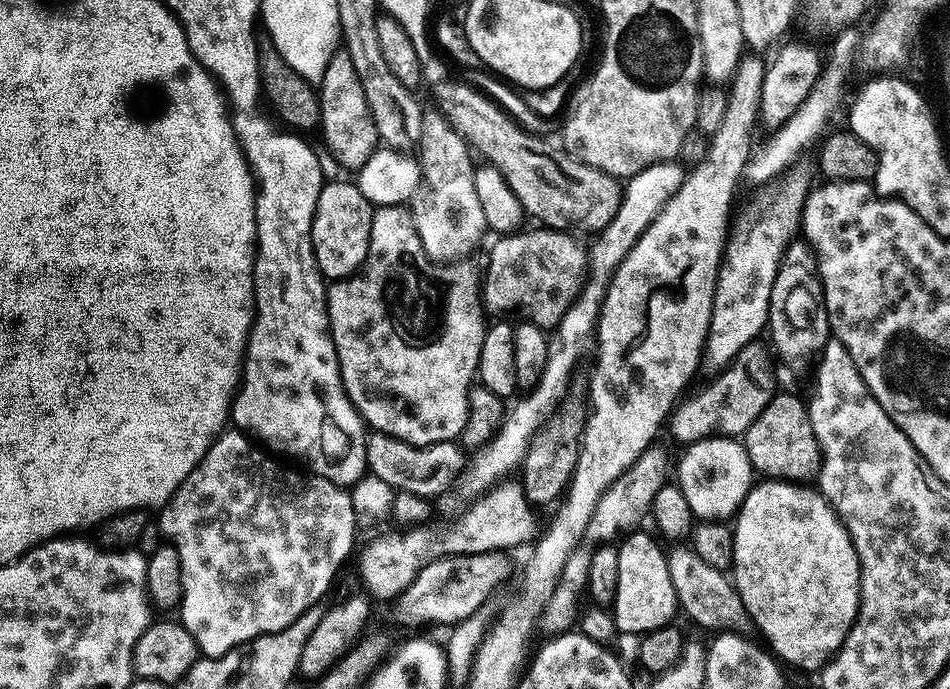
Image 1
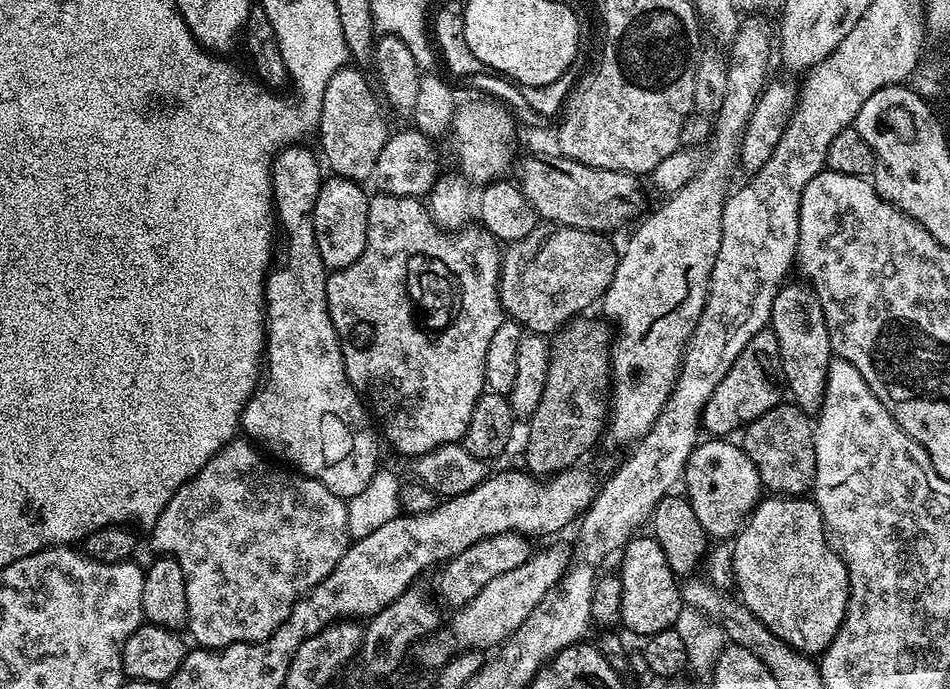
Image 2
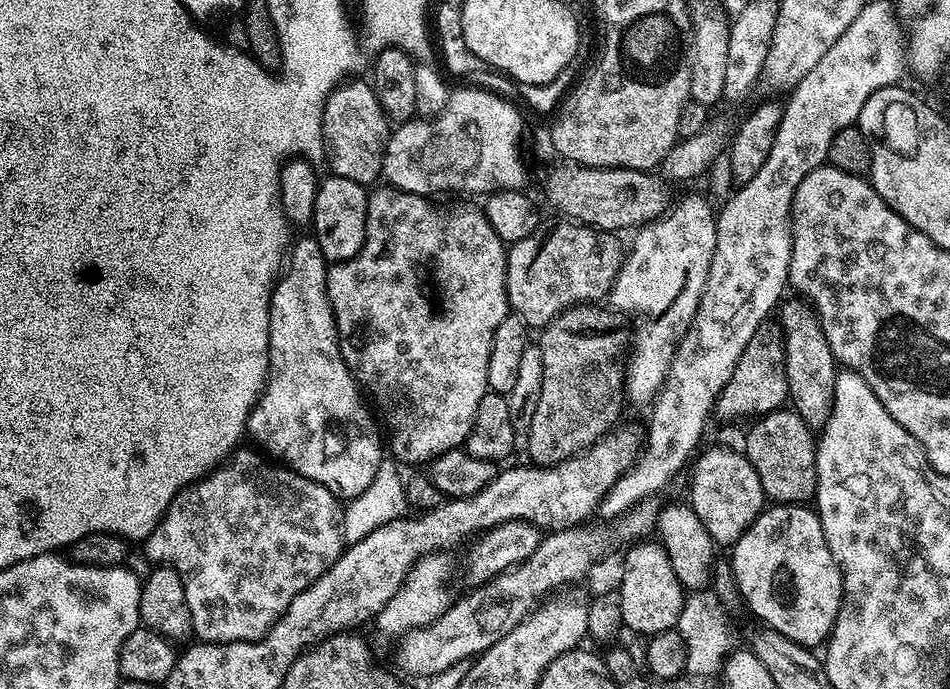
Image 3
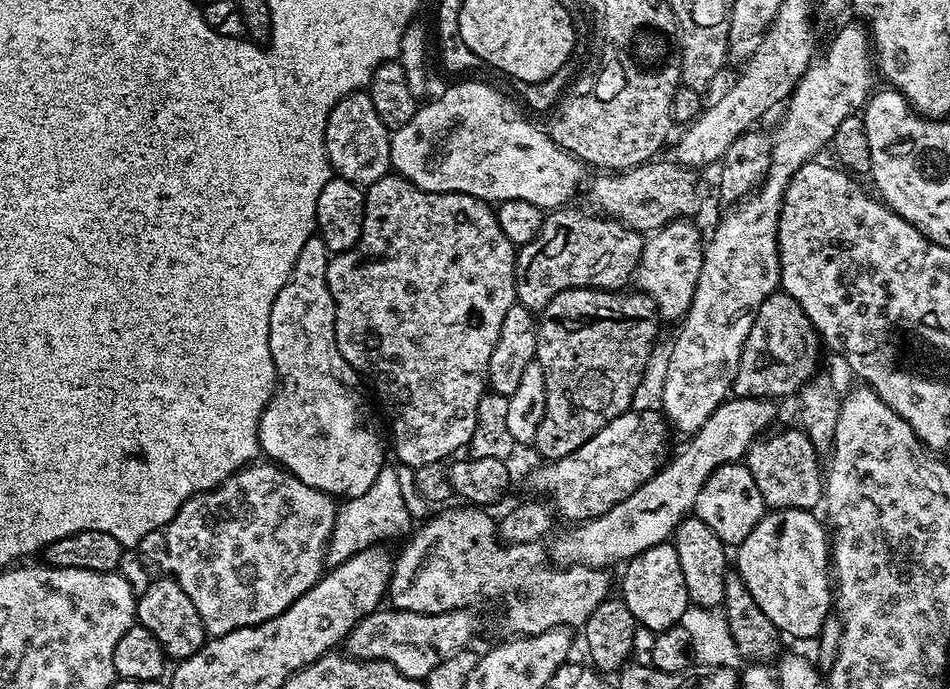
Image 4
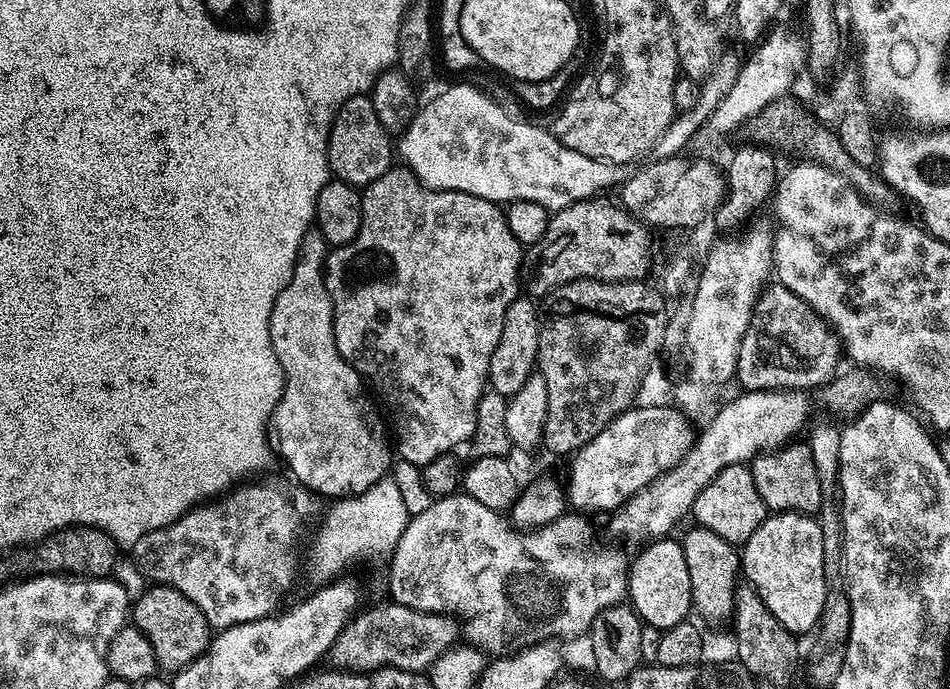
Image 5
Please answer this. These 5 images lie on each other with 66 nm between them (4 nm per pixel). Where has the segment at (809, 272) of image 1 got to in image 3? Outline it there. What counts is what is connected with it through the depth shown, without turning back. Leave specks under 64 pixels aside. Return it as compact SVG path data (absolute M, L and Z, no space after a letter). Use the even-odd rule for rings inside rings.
M785 299L778 308L778 316L780 312L778 322L784 330L784 365L788 379L788 400L808 428L823 430L834 406L838 365L826 342L826 334L822 334L816 309L803 299L795 299Z

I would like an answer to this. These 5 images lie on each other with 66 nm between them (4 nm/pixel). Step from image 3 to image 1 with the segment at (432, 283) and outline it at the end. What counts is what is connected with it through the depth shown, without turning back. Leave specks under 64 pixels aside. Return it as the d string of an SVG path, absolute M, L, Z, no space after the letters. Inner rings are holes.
M386 205L377 207L372 214L370 226L370 246L360 268L345 276L342 280L331 281L327 285L328 297L328 330L338 354L340 373L344 383L344 393L350 402L360 411L365 425L377 432L384 432L402 442L426 447L427 444L455 441L462 434L462 426L466 426L468 413L468 390L473 387L480 371L480 355L482 354L482 338L486 331L486 311L482 299L482 280L476 277L476 268L466 262L437 262L428 256L423 248L422 238L418 238L418 230L414 226L414 218L407 207L401 205Z

